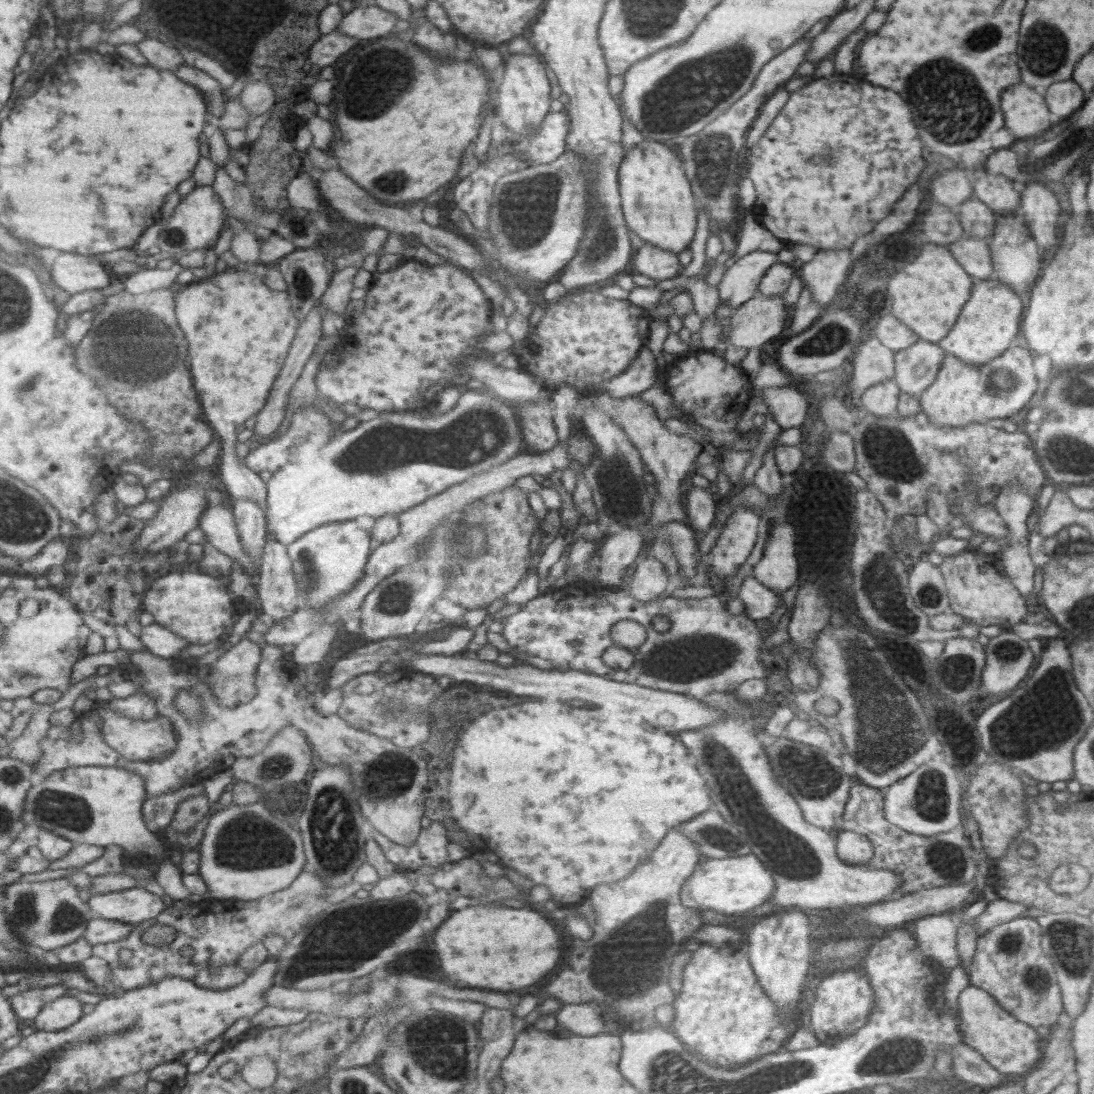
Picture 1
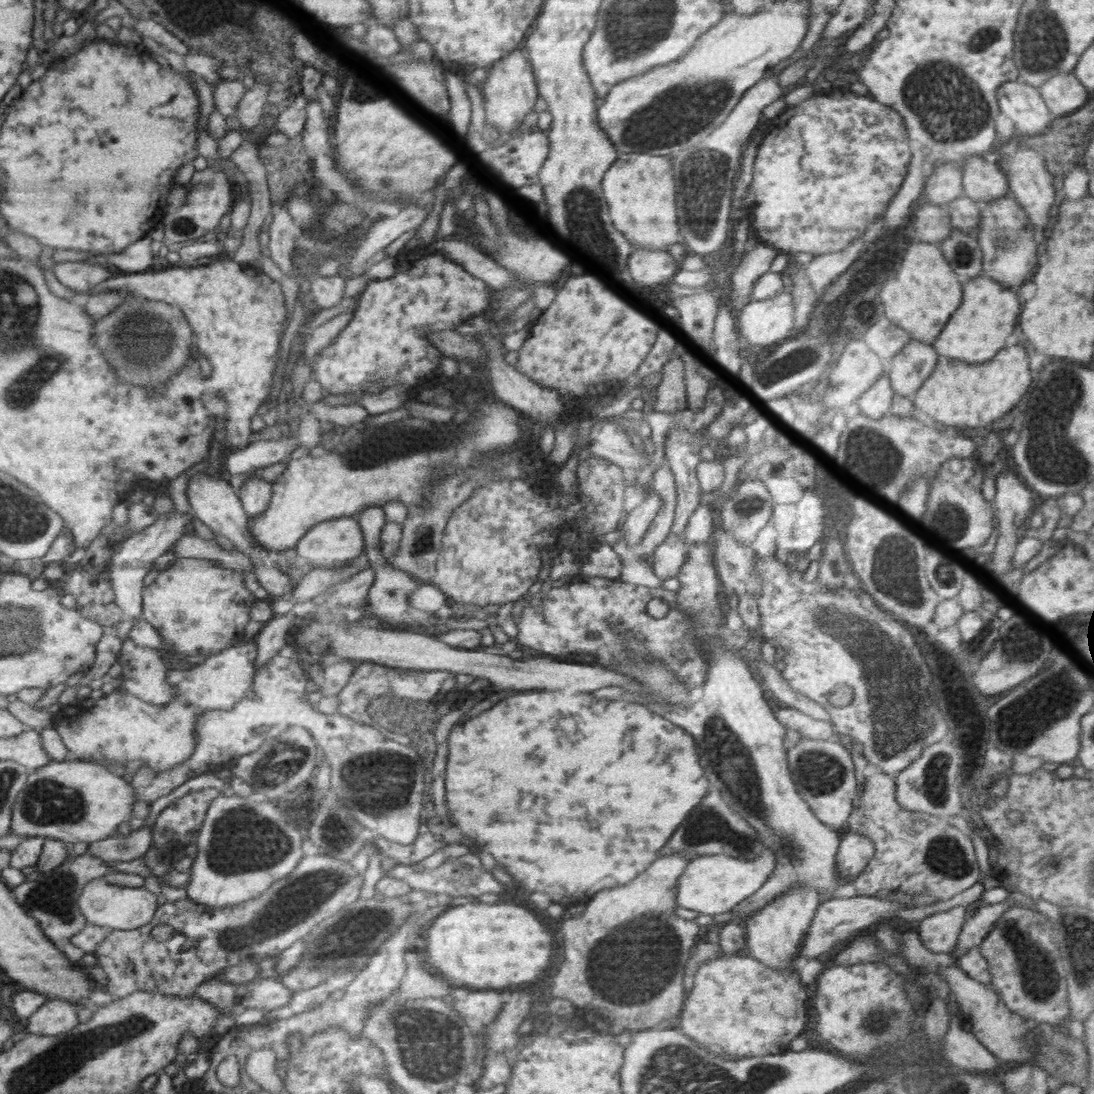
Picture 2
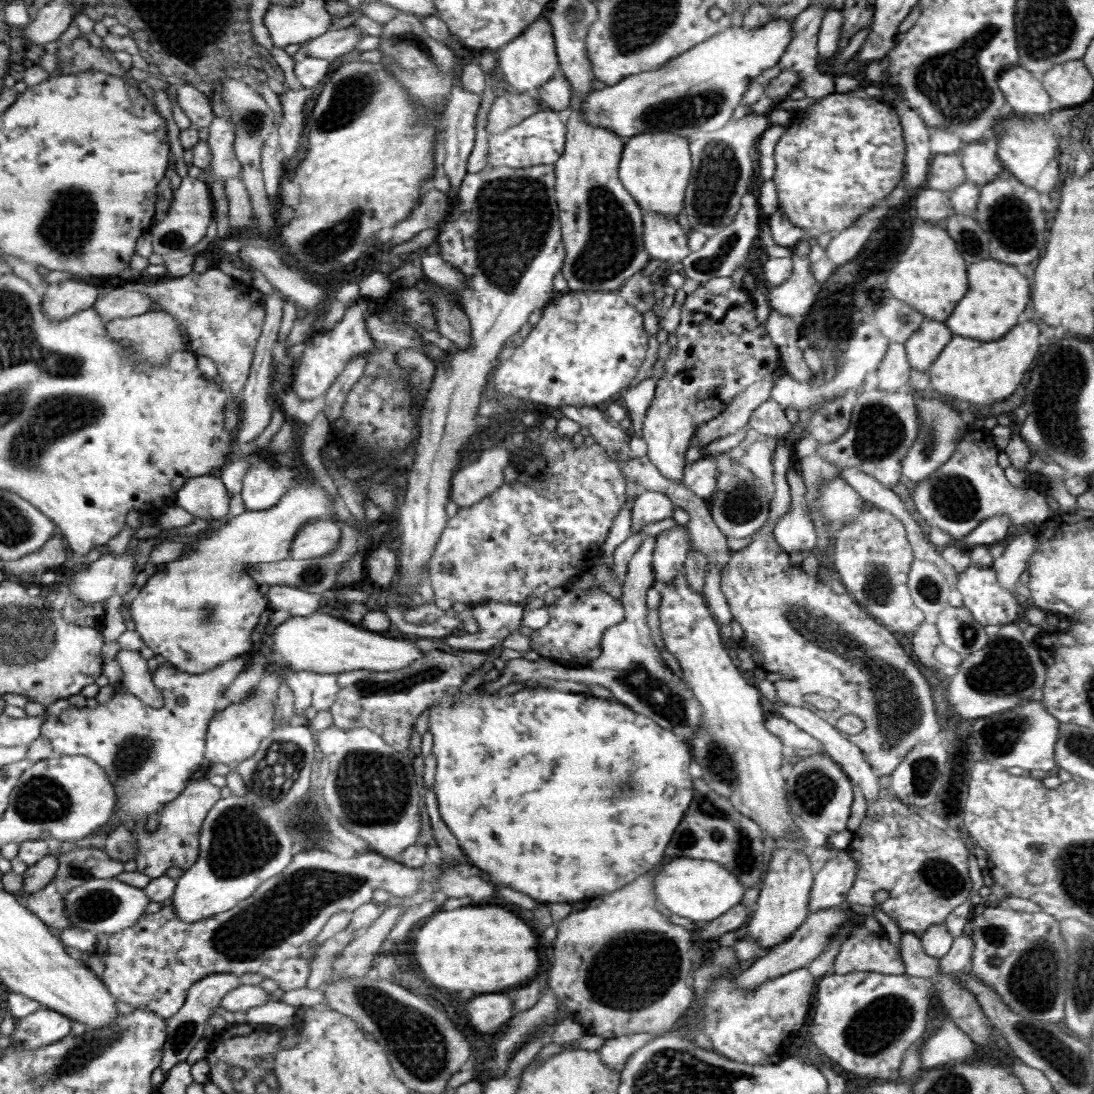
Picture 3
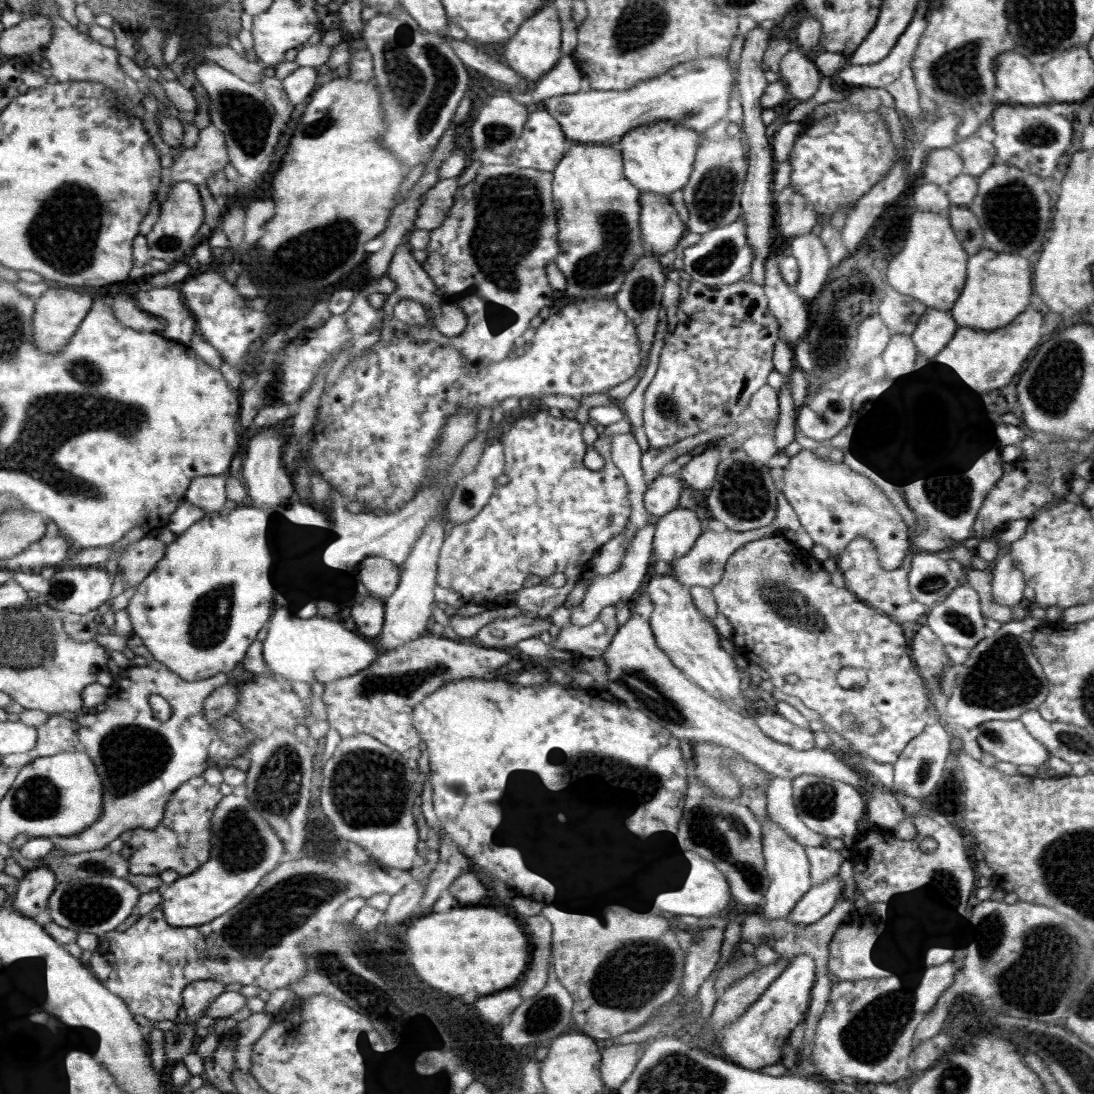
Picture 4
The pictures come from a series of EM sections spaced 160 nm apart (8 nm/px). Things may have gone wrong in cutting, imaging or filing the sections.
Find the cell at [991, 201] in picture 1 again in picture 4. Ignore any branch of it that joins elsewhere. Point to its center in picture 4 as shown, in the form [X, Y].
[978, 156]

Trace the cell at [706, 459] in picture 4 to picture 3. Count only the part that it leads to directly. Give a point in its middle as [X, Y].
[701, 478]

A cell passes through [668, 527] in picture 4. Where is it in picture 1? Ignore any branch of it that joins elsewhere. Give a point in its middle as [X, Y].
[649, 582]

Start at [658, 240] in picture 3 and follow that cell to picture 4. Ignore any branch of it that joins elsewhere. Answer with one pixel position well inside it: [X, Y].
[663, 231]

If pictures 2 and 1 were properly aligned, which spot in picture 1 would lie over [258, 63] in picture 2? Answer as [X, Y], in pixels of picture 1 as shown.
[241, 83]

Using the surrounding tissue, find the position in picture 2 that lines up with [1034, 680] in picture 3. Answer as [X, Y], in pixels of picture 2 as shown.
[1048, 663]

